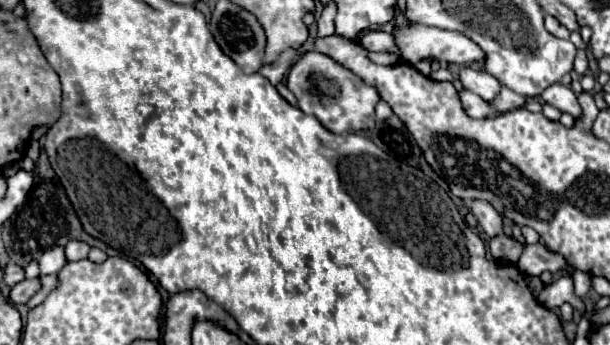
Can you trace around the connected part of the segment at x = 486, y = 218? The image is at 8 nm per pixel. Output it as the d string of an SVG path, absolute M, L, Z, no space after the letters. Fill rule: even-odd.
M471 201L471 211L489 237L503 235L503 219L487 201Z

